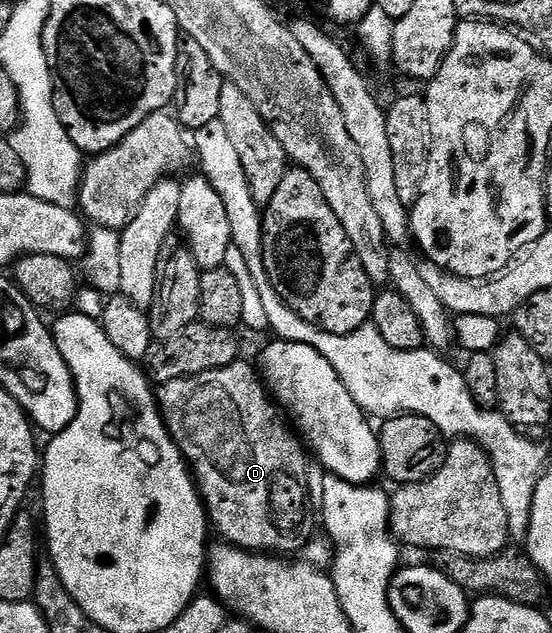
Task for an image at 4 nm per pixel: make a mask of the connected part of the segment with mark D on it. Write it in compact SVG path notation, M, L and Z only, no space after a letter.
M237 360L231 362L226 368L218 368L210 372L202 372L198 376L179 378L173 382L163 383L158 390L160 415L164 417L164 427L167 428L168 435L176 441L177 448L180 449L181 454L184 455L184 461L191 469L196 489L199 490L200 497L204 499L211 525L215 529L216 526L220 529L220 534L224 537L221 539L227 540L231 545L239 546L242 550L275 552L280 556L288 556L291 555L288 554L291 550L299 551L302 546L300 525L304 522L304 486L300 483L300 478L304 478L308 474L309 455L306 453L305 443L298 437L297 431L289 425L285 415L278 409L277 403L270 397L257 367L253 363L251 366L250 363L244 361Z

